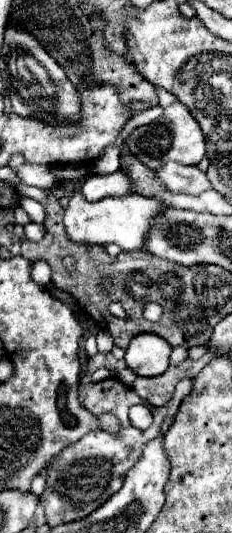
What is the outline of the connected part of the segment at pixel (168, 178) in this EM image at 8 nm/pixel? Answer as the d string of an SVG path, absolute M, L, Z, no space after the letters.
M167 162L163 168L153 172L155 178L169 190L177 194L201 194L209 190L209 182L205 172L197 170L195 166L183 166L177 162Z

